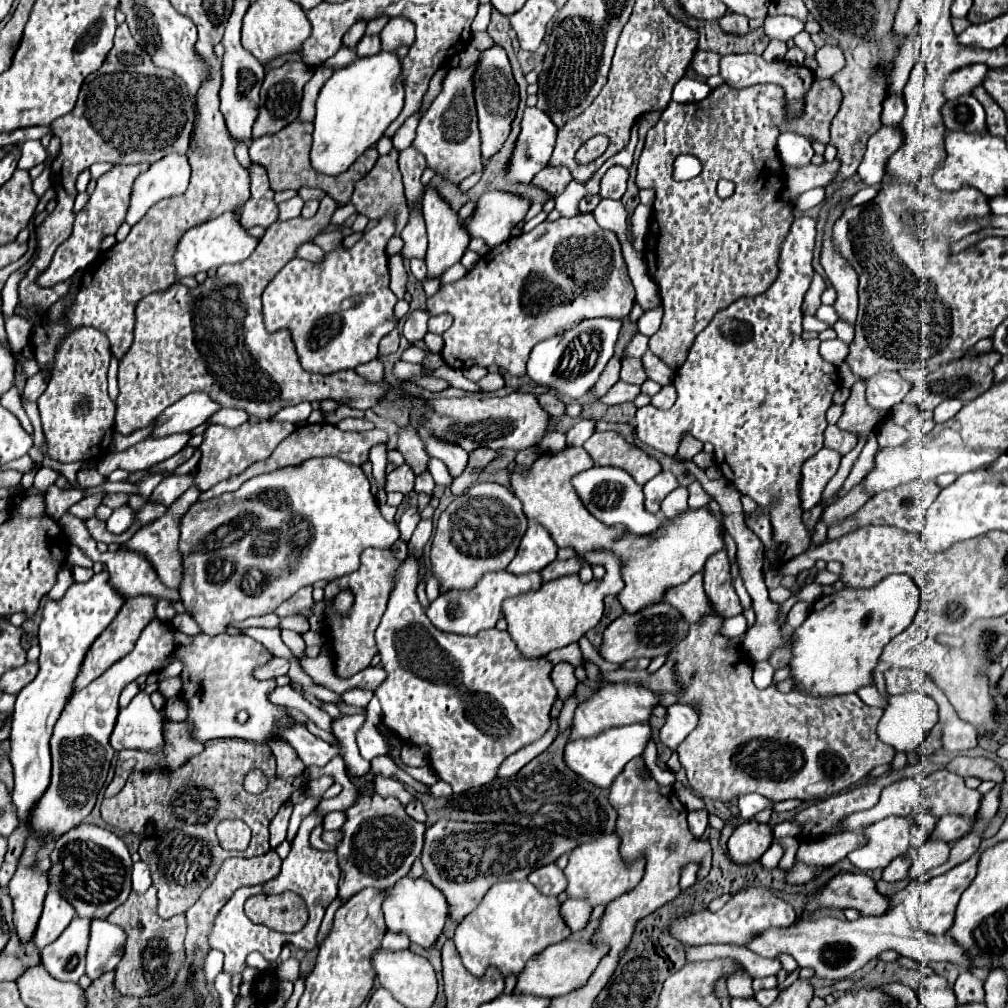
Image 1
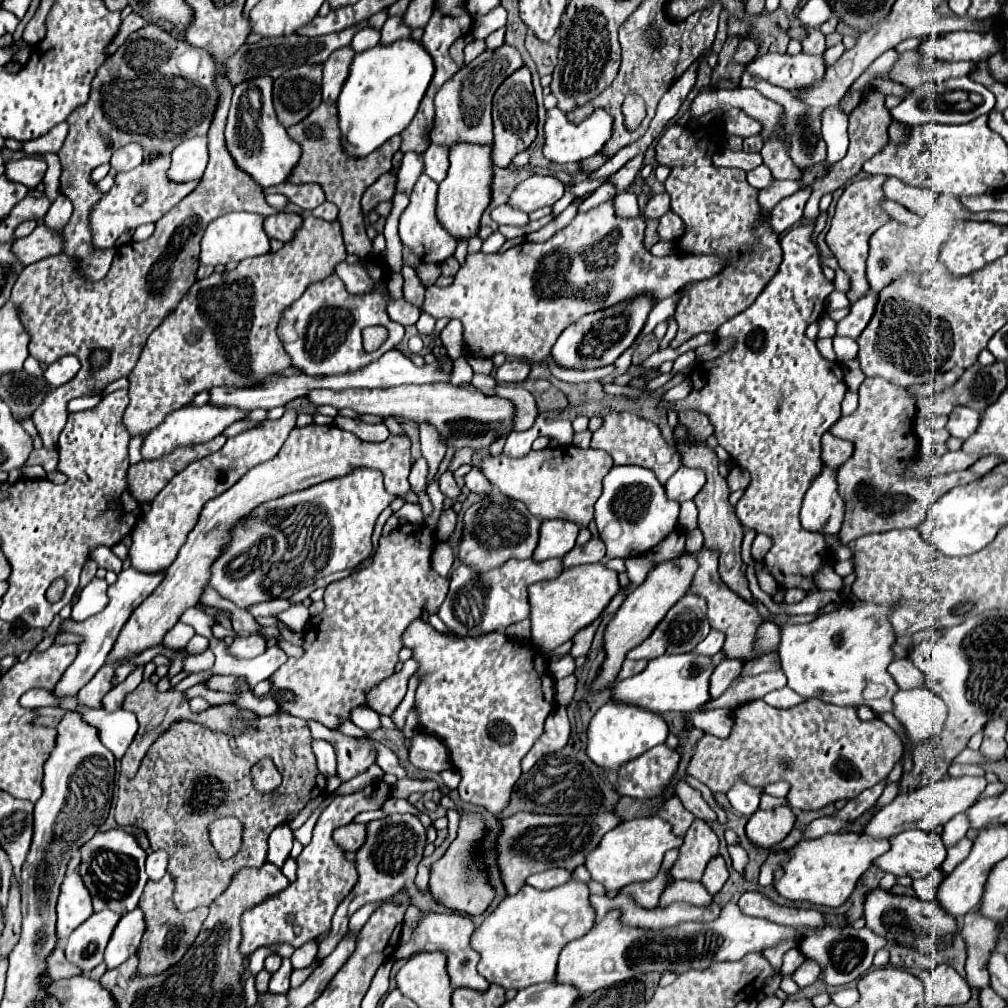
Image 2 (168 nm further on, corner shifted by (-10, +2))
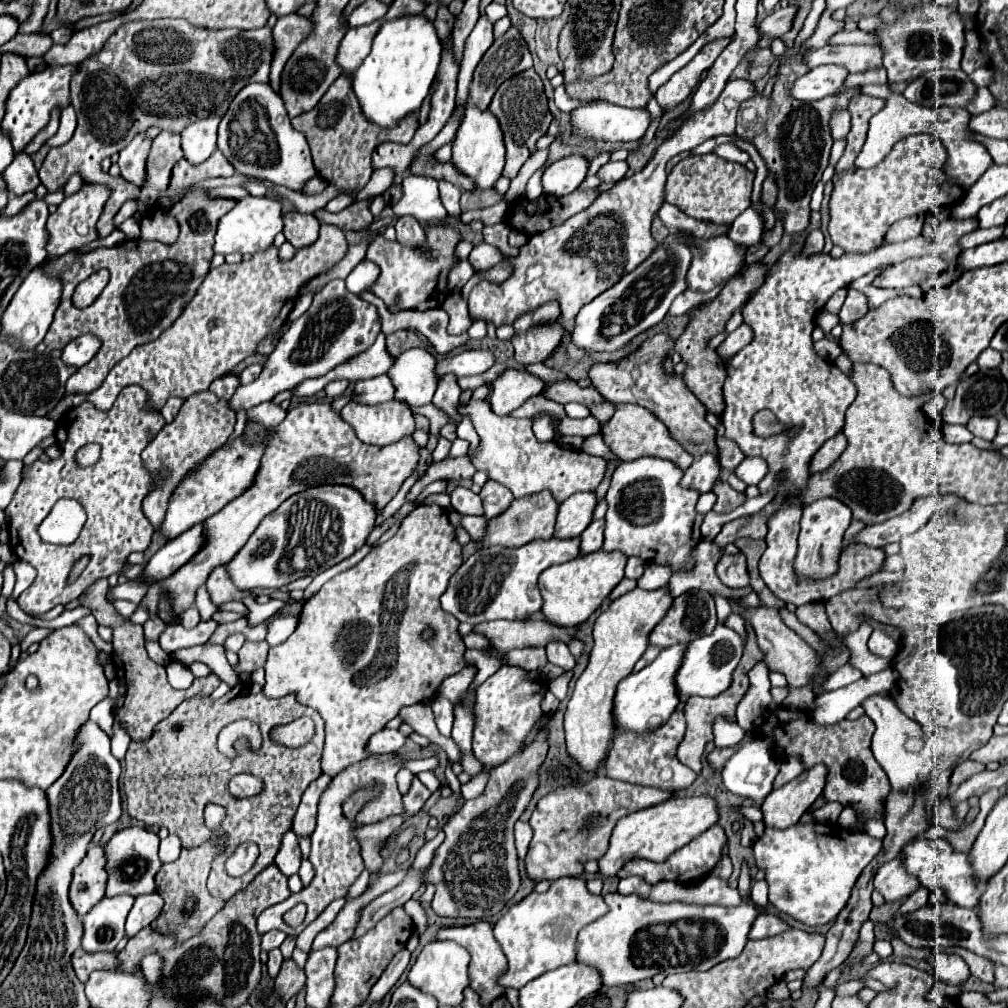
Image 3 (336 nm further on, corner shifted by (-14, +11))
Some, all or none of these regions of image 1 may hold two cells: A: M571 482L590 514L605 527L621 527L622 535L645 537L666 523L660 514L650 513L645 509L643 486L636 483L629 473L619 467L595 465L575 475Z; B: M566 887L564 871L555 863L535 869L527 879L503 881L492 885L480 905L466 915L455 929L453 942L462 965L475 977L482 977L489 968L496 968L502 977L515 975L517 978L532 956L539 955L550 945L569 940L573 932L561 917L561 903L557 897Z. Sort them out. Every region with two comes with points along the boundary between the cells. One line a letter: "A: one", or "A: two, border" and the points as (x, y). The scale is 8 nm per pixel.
A: one
B: two, border (526, 880), (529, 880), (542, 893), (556, 896)

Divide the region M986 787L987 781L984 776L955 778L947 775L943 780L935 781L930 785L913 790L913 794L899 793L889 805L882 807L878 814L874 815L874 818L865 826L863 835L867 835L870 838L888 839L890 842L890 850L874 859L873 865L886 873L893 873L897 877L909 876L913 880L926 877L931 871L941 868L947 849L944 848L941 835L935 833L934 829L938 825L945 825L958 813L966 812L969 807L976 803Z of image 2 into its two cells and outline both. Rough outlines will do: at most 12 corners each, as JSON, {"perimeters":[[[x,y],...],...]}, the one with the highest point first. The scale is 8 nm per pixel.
{"perimeters":[[[946,776],[899,793],[863,835],[934,832],[966,812],[984,776]],[[902,831],[873,865],[913,880],[941,868],[935,832]]]}

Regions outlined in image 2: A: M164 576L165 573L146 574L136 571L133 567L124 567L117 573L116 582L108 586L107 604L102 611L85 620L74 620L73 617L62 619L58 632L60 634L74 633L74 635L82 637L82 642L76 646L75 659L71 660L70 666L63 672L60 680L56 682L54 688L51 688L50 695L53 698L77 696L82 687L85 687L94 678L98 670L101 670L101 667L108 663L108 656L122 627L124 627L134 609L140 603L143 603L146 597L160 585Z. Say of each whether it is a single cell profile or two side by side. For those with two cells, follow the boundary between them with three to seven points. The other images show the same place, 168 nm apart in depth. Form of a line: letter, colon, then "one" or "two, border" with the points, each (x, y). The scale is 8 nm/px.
A: one

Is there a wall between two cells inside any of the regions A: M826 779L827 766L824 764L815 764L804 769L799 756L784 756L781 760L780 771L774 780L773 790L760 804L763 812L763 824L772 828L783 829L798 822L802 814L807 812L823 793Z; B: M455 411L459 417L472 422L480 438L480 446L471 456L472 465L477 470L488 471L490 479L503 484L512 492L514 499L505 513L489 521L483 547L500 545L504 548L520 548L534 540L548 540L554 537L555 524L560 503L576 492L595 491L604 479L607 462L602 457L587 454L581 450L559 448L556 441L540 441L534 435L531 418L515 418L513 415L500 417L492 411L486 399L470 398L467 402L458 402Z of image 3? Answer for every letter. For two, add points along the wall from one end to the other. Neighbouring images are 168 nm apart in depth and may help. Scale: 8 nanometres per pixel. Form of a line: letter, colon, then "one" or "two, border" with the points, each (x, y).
A: two, border (804, 771), (781, 786), (773, 787)
B: two, border (515, 499), (547, 489), (559, 503)

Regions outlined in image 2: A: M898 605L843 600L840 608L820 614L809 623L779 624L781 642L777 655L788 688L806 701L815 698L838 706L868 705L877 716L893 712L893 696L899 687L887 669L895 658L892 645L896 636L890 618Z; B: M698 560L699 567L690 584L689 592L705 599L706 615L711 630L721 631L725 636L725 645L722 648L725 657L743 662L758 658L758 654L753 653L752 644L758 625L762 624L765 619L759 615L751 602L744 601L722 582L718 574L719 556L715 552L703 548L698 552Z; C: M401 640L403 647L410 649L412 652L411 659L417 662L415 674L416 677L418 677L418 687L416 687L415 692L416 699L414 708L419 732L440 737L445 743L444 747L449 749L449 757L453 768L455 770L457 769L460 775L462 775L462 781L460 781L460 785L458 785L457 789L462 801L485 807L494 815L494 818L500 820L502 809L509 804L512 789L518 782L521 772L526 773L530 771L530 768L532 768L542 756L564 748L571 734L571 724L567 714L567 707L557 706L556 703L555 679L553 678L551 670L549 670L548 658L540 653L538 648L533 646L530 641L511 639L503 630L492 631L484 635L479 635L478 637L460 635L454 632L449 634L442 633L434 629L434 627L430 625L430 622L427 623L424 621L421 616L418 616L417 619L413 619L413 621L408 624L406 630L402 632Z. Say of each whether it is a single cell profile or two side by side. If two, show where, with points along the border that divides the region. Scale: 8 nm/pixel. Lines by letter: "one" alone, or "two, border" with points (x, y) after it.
A: one
B: one
C: two, border (557, 706), (546, 717), (541, 734), (522, 757), (519, 768), (521, 771)

